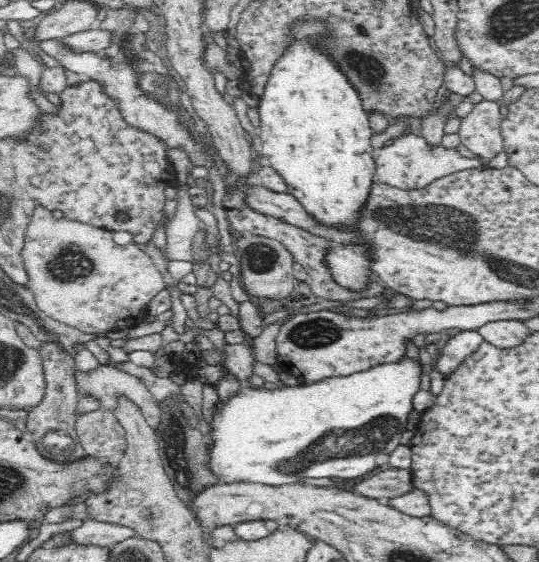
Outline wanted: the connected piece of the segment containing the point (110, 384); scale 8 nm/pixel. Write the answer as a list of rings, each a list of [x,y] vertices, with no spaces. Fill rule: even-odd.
[[[102,365],[91,374],[76,371],[76,379],[80,395],[89,393],[97,396],[101,399],[103,410],[113,412],[117,407],[116,397],[125,395],[141,409],[145,421],[151,428],[160,428],[162,411],[141,379],[109,365]]]

